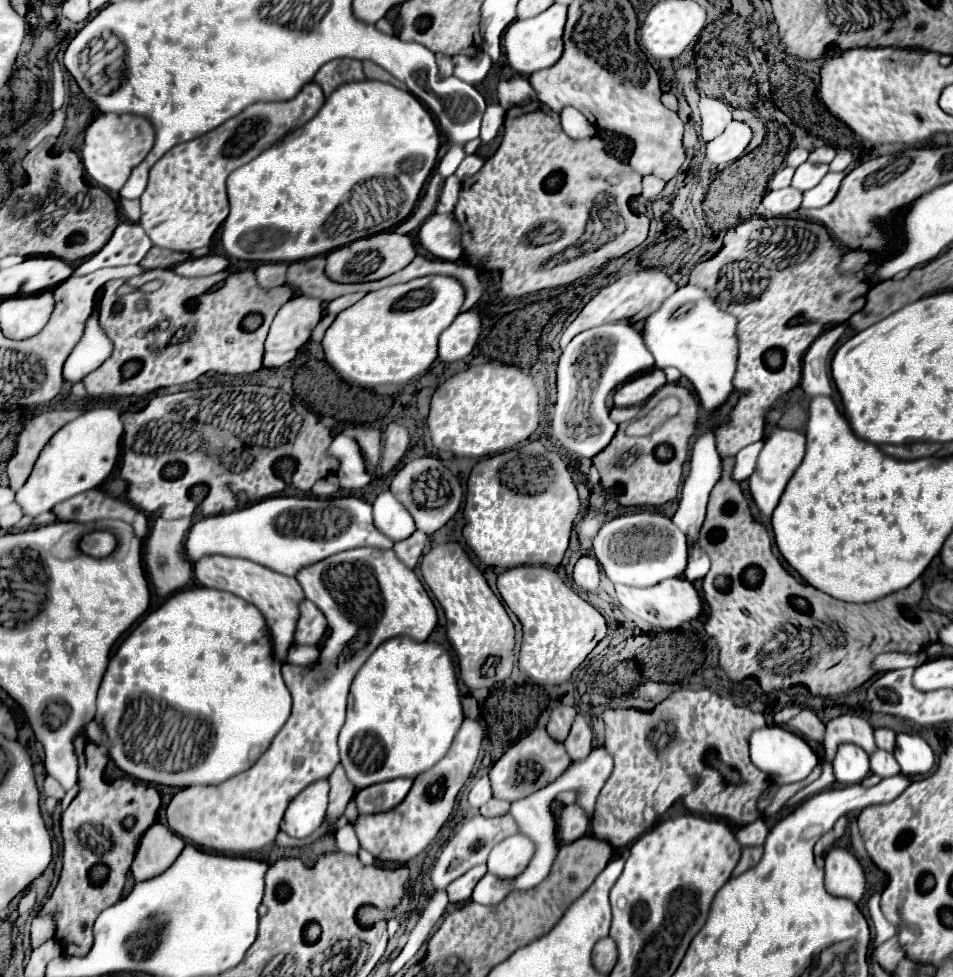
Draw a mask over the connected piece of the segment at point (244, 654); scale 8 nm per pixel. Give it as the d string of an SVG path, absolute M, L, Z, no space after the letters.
M192 588L170 596L162 608L150 612L128 634L104 674L98 692L98 716L102 716L102 728L110 738L110 758L132 778L154 786L188 788L226 782L248 770L264 754L264 748L272 744L272 738L290 716L290 692L280 668L270 630L252 604L212 588Z

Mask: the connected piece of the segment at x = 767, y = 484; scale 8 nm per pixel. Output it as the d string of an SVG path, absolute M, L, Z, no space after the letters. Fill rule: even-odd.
M776 428L770 436L764 438L764 448L760 452L760 464L758 468L752 472L752 476L748 478L748 490L750 496L760 512L762 518L770 518L774 508L778 506L778 500L790 480L790 476L796 472L796 468L800 466L802 458L804 458L804 448L806 448L806 438L804 432L796 432L796 430L786 430L786 428Z

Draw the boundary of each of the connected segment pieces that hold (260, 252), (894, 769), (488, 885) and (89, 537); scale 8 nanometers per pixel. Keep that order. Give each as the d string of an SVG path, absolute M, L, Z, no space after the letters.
M362 80L362 82L348 82L340 88L336 88L330 98L324 102L320 112L306 122L300 130L290 134L286 140L280 144L274 144L272 148L264 150L256 160L250 164L240 166L228 176L228 202L230 202L230 214L222 224L222 246L228 252L230 258L234 260L244 260L244 262L296 262L296 260L306 260L312 256L326 254L334 248L346 246L354 240L390 230L398 226L400 222L406 220L406 216L412 212L412 206L416 204L416 198L436 162L436 154L440 149L440 131L436 128L430 112L420 104L420 100L406 92L400 90L392 84L378 82L378 80Z
M876 750L874 754L870 754L870 772L880 778L888 778L900 774L900 766L892 758L892 752Z
M490 872L476 884L472 894L472 900L478 904L498 904L504 898L506 898L506 880Z
M96 530L96 532L90 532L86 534L80 542L78 542L78 548L88 554L88 556L94 556L94 558L102 558L102 556L108 556L112 550L114 550L114 536L110 532L104 532L104 530Z

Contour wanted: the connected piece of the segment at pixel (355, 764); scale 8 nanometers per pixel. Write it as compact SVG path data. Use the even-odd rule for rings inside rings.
M406 636L390 638L358 670L348 698L346 724L340 730L338 746L342 766L356 790L394 778L416 778L430 770L448 752L460 724L464 720L461 697L458 696L456 674L448 650L432 642L414 642Z

